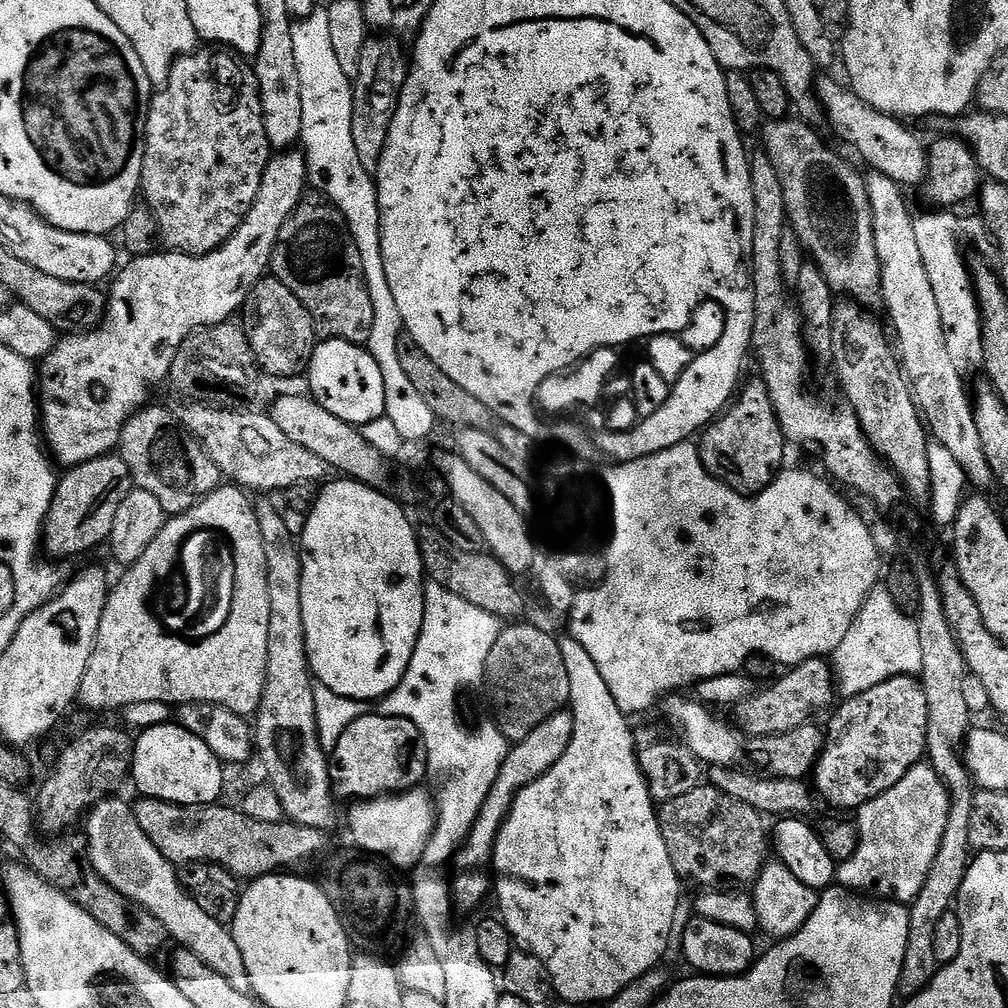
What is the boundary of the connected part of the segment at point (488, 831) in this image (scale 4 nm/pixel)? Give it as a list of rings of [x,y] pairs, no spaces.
[[[571,711],[555,712],[534,734],[529,734],[526,738],[515,741],[509,747],[506,758],[502,762],[502,770],[498,770],[498,778],[494,778],[494,786],[490,794],[486,796],[486,802],[468,837],[464,839],[464,845],[454,857],[454,865],[460,873],[456,877],[451,877],[450,891],[455,907],[476,908],[484,899],[489,899],[493,891],[494,884],[487,871],[492,862],[492,855],[496,846],[496,839],[506,822],[518,794],[524,788],[530,786],[535,780],[542,778],[560,758],[566,754],[566,750],[572,741],[574,726],[576,725],[575,715]]]

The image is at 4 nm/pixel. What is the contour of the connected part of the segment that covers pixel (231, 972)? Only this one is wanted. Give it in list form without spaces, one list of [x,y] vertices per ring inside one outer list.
[[[120,799],[104,800],[86,816],[86,854],[96,872],[111,888],[118,890],[118,894],[154,914],[169,937],[180,943],[183,951],[198,954],[198,958],[202,958],[210,970],[218,970],[218,974],[222,974],[222,978],[226,978],[238,994],[251,993],[250,974],[246,970],[246,962],[242,962],[242,950],[238,950],[238,942],[233,938],[229,925],[210,918],[210,914],[194,902],[194,898],[180,885],[177,865],[166,859],[162,850],[154,846],[146,830],[142,830],[135,807]]]

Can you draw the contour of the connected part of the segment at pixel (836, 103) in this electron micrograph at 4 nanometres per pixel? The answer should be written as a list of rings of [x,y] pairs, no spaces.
[[[828,74],[817,75],[816,96],[824,107],[827,123],[832,123],[833,130],[871,165],[871,169],[886,174],[886,178],[901,186],[920,186],[927,181],[929,149],[904,125],[907,123],[874,110],[874,106],[862,102],[862,98],[858,98],[858,94],[847,83],[839,84],[831,80]]]

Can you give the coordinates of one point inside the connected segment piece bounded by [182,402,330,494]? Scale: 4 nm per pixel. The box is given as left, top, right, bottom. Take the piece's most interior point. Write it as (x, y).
(248, 447)

